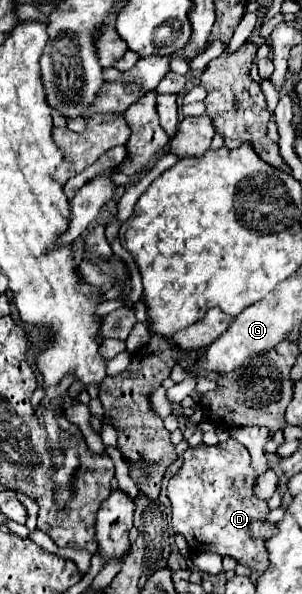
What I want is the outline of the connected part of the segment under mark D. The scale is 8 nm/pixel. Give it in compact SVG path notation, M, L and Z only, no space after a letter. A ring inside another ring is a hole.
M229 437L217 445L199 443L197 447L189 447L183 454L183 467L169 479L167 497L171 501L171 519L173 531L185 537L187 545L193 549L195 555L213 551L223 557L233 557L239 565L245 565L257 573L267 571L267 539L275 535L275 523L267 523L269 507L267 501L255 497L253 483L257 479L255 469L251 467L251 455L245 445L237 439Z

